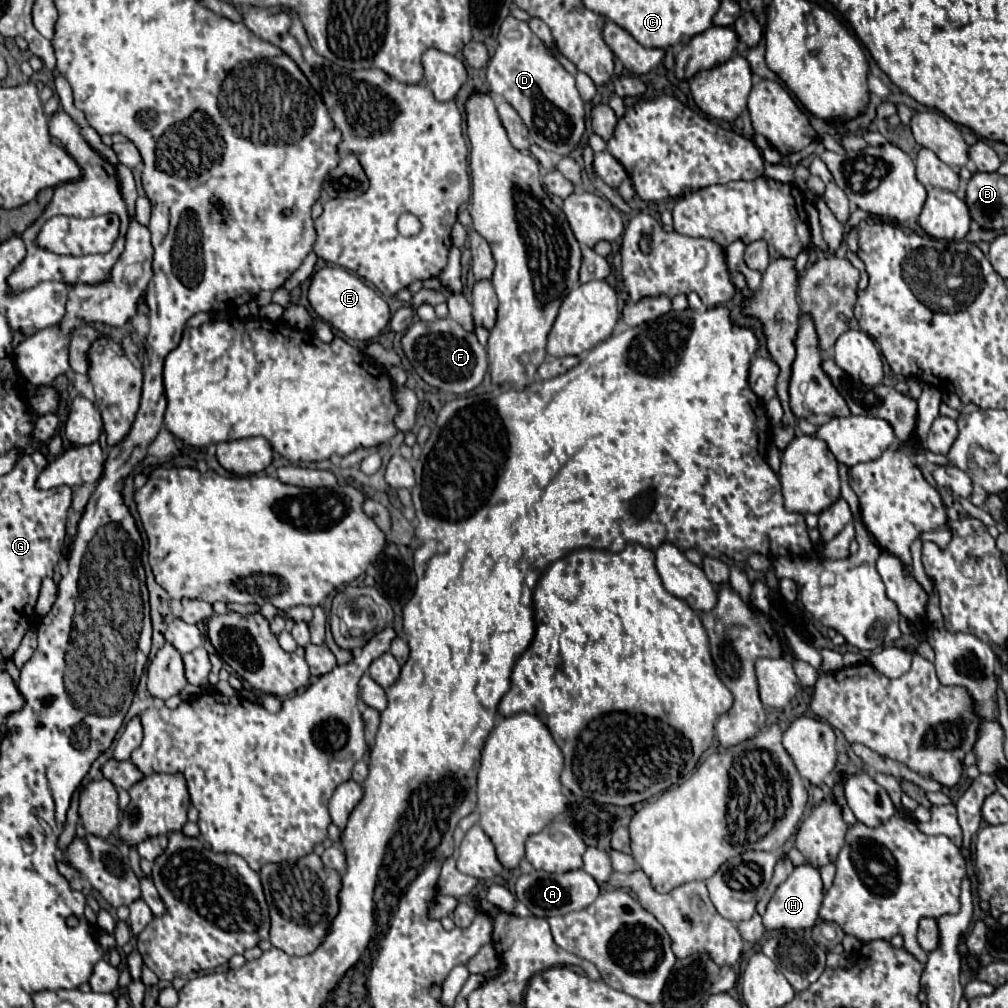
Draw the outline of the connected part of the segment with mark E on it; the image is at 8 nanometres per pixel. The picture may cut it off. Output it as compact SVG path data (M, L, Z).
M339 266L323 268L311 276L309 302L311 308L325 322L329 322L339 334L345 334L345 338L351 338L355 342L367 342L375 338L391 320L387 302L373 288L369 288L359 276Z

